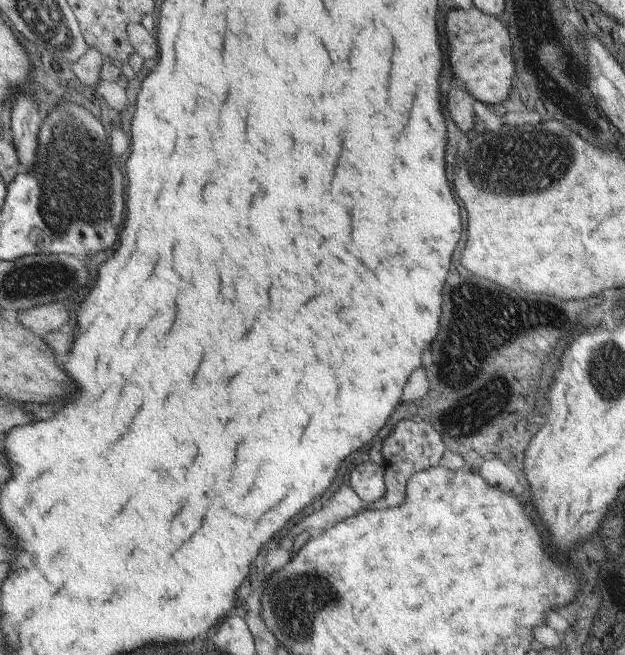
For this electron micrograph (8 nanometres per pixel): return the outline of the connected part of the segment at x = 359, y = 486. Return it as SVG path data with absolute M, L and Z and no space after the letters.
M371 460L351 468L350 486L365 502L375 503L385 495L385 470Z

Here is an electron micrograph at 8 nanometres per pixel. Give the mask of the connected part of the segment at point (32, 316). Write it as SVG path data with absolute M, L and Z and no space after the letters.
M51 302L47 305L36 305L34 308L21 310L18 322L32 330L40 337L48 332L60 330L67 323L68 313L62 302Z

